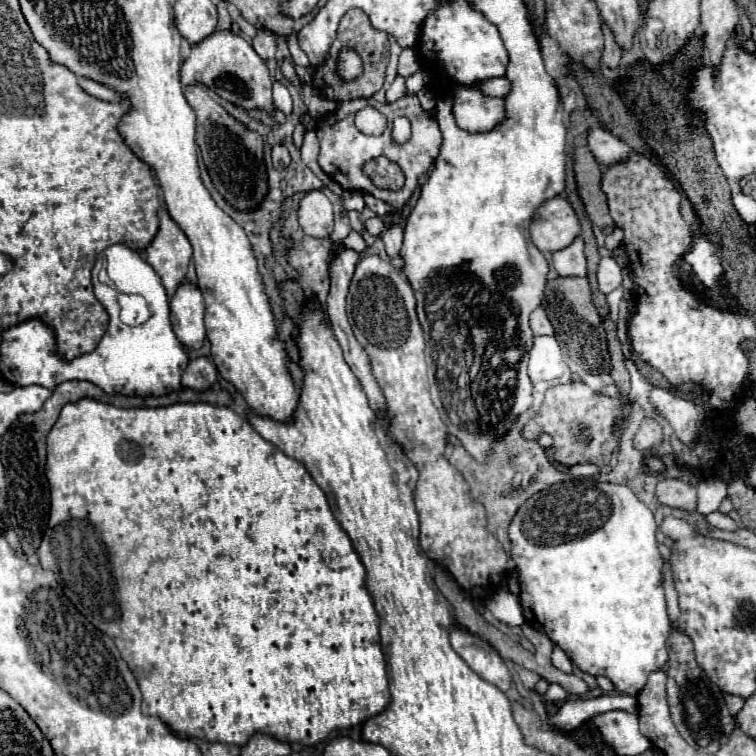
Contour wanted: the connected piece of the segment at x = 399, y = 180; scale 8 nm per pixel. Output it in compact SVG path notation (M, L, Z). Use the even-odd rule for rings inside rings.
M380 156L378 160L370 160L370 164L366 164L366 174L374 180L374 184L378 184L378 188L394 190L394 188L402 188L404 184L404 176L398 164L394 164L384 156Z

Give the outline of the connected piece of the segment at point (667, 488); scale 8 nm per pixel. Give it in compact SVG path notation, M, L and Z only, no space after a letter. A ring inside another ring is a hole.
M662 478L656 486L656 496L660 504L670 506L670 508L680 508L680 510L696 510L696 488L692 484L686 484L676 478Z

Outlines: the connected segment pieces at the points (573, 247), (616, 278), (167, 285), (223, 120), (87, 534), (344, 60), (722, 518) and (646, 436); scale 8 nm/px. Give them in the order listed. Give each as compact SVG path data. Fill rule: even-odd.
M578 236L570 246L554 252L552 262L560 276L586 276L586 256L582 238Z
M606 256L598 264L598 288L602 294L610 294L622 284L622 270L614 258Z
M160 210L160 230L146 248L146 262L160 276L168 298L172 298L178 286L184 282L190 258L192 246L186 234L178 228L166 210Z
M190 84L184 88L184 96L192 110L196 112L198 124L198 148L202 152L202 158L206 162L206 168L212 174L214 186L218 192L234 206L240 210L256 208L262 198L268 192L266 186L266 168L262 160L262 138L258 132L248 130L244 124L234 120L216 100L212 100L206 90L202 90L196 84Z
M82 398L74 404L66 404L56 420L56 424L52 426L52 430L48 432L48 440L46 440L46 448L48 448L48 462L46 462L46 478L50 484L50 520L48 520L48 534L44 534L42 544L38 548L38 558L42 568L52 570L56 574L56 578L60 580L60 586L66 594L66 598L104 634L108 634L116 648L120 650L122 658L126 660L126 664L130 666L134 678L138 680L138 686L142 690L142 710L146 716L156 716L160 718L164 724L168 724L172 730L180 732L180 734L188 734L192 738L200 738L206 742L226 742L226 744L236 744L236 746L244 746L254 734L262 732L268 734L276 740L288 742L288 744L304 744L304 746L314 746L318 742L322 742L330 732L334 730L344 730L344 728L352 728L356 724L366 722L370 716L380 714L388 704L390 704L390 690L388 690L388 674L386 674L386 662L384 662L384 654L382 654L382 646L380 646L380 634L378 634L378 626L380 626L380 618L374 610L374 600L366 588L366 570L364 564L360 560L360 556L356 554L352 540L348 538L346 530L338 524L338 520L334 518L330 504L326 500L326 494L320 490L320 486L310 480L312 476L308 474L308 470L304 468L302 462L286 456L282 450L278 450L274 444L270 444L268 440L264 440L242 416L238 416L234 410L226 408L226 406L212 406L212 404L172 404L172 406L164 406L164 408L116 408L104 402L96 402L90 398Z
M346 50L346 52L340 52L340 68L338 68L340 72L356 72L356 70L362 70L362 60L360 60L360 56L356 54L356 52L350 52L350 50Z
M710 512L704 516L708 524L712 524L714 528L720 528L720 530L736 530L736 524L730 516L726 514L720 514L720 512Z
M644 418L638 432L636 432L636 438L634 438L634 446L638 450L650 450L654 446L658 446L662 442L662 428L656 420L652 418Z

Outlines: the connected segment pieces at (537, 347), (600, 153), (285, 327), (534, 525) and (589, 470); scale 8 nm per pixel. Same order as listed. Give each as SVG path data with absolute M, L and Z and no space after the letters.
M554 336L534 338L534 346L528 354L528 376L532 382L554 380L564 374L564 360Z
M598 126L588 130L588 148L594 154L594 158L604 166L626 160L626 156L630 156L632 152L628 144L624 144L622 140L618 140L610 132L604 132Z
M286 318L278 327L278 338L281 341L286 341L293 336L297 331L297 326L290 318Z
M568 480L568 482L554 484L538 494L534 494L532 498L528 498L516 512L516 516L510 524L510 530L508 530L510 540L512 540L512 558L520 572L520 578L518 578L520 580L520 602L524 606L526 624L544 632L556 646L560 646L570 656L570 660L582 672L588 672L592 676L598 676L598 674L606 676L618 692L624 692L630 696L638 696L638 692L646 686L648 674L654 670L660 670L668 660L666 640L670 636L670 620L666 614L666 598L664 598L664 576L662 576L664 560L658 552L656 528L658 526L654 522L650 508L646 504L642 504L634 496L634 492L630 492L630 488L618 486L618 484L608 484L608 482L602 484L602 482L594 482L594 480Z
M577 464L569 468L569 473L574 478L593 477L594 474L598 474L598 466L594 466L594 464Z

